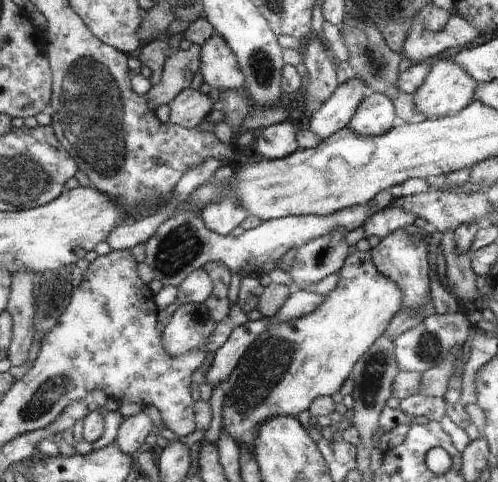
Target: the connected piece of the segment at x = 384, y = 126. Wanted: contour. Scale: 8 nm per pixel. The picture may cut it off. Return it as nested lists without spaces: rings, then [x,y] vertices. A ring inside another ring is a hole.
[[[370,92],[359,102],[346,127],[354,135],[376,137],[393,128],[394,117],[391,97],[381,92]]]

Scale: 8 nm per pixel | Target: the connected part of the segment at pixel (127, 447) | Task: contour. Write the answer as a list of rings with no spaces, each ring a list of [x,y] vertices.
[[[139,412],[137,416],[129,416],[129,418],[122,417],[115,440],[119,448],[131,456],[145,444],[145,438],[152,433],[151,428],[155,428],[155,424],[151,416],[145,412]]]

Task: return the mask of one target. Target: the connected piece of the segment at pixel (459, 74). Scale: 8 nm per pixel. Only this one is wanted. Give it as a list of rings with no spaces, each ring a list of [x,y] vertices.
[[[449,58],[437,59],[429,68],[429,74],[425,76],[423,84],[412,92],[415,110],[425,119],[459,114],[473,100],[471,96],[476,85],[475,80],[469,78],[469,74],[455,62],[451,62]]]

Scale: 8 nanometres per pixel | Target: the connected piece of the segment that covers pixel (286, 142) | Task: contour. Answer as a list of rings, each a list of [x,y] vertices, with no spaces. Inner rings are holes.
[[[288,119],[261,127],[254,135],[255,150],[268,159],[280,159],[293,154],[298,149],[295,130],[297,126]]]

